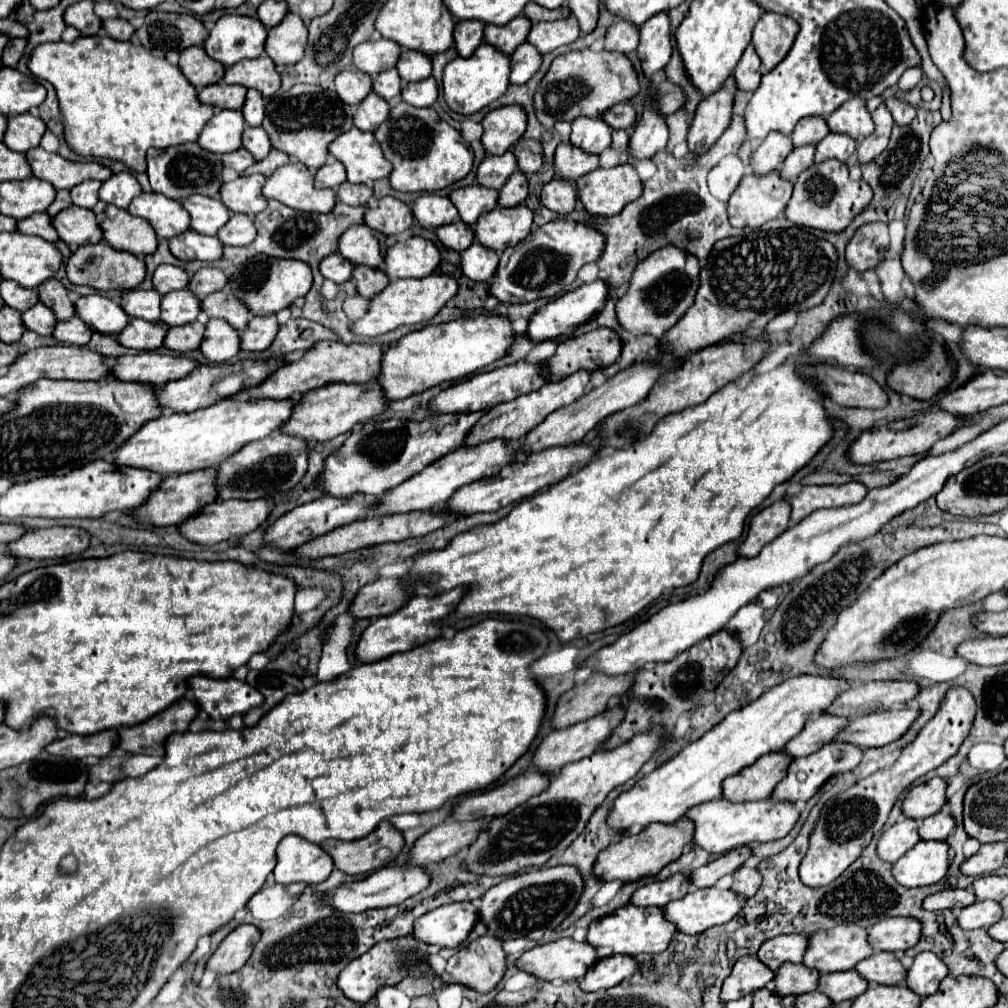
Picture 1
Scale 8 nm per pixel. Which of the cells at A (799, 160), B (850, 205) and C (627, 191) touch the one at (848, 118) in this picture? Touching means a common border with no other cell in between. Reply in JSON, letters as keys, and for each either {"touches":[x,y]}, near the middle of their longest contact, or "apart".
{"A":"apart","B":"apart","C":"apart"}

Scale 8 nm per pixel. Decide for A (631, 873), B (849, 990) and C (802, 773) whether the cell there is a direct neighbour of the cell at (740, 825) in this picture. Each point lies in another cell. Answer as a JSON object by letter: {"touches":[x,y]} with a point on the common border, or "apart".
{"A":{"touches":[694,828]},"B":"apart","C":{"touches":[785,799]}}

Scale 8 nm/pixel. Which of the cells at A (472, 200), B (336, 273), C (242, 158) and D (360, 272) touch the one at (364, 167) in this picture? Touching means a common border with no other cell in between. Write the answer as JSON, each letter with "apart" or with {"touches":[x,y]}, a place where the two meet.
{"A":"apart","B":"apart","C":"apart","D":"apart"}

